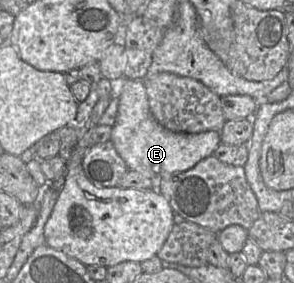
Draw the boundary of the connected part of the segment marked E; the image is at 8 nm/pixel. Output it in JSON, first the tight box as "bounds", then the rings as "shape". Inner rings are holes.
{"bounds":[110,79,221,180],"shape":[[[125,79],[110,140],[130,170],[157,180],[192,168],[202,159],[213,155],[221,143],[220,133],[217,131],[173,132],[159,124],[150,111],[142,79]]]}

